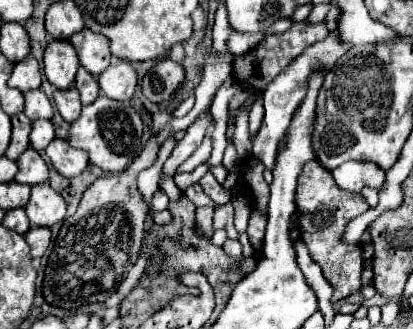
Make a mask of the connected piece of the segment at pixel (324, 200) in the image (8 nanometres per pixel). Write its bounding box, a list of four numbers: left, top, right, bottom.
[296,160,370,303]

